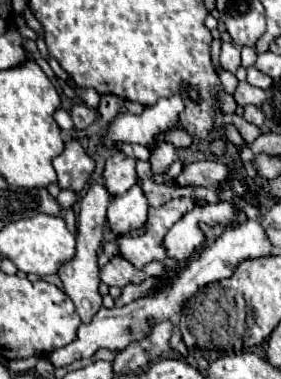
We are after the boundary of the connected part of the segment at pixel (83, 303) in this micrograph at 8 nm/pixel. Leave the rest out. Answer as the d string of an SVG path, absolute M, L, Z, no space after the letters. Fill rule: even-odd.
M93 183L87 195L81 199L81 213L79 213L79 233L77 233L77 253L75 259L65 263L59 269L59 279L65 285L65 293L71 297L79 317L83 323L91 323L93 315L101 309L101 295L99 295L99 267L97 267L97 249L103 241L103 227L105 227L105 211L109 207L111 195L103 183Z

